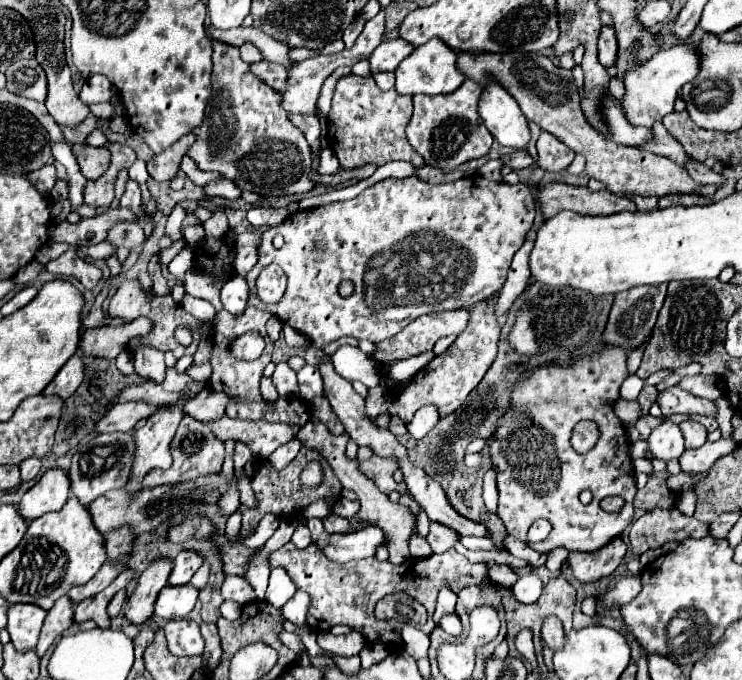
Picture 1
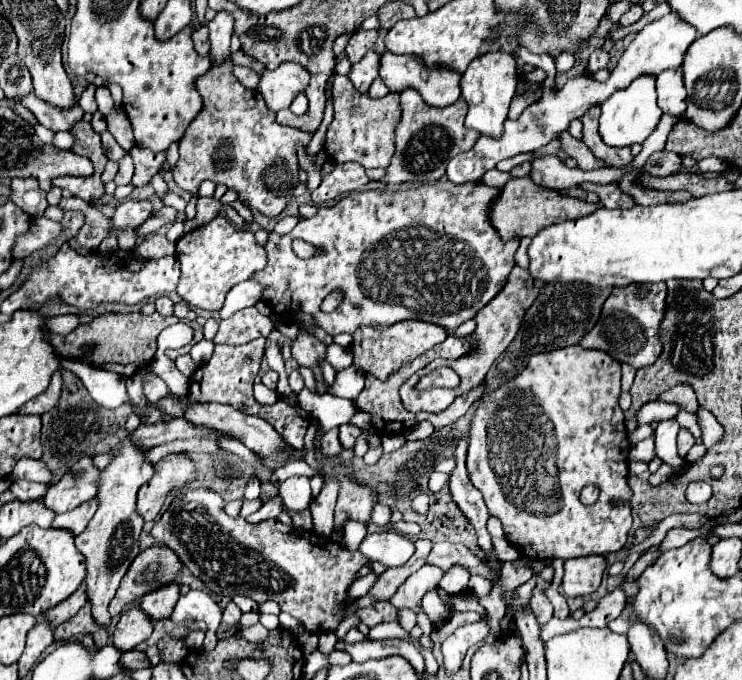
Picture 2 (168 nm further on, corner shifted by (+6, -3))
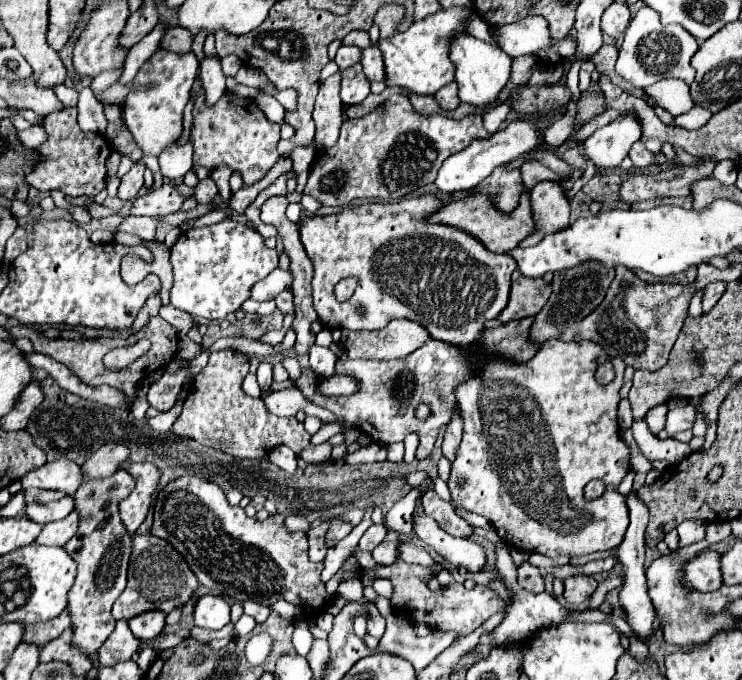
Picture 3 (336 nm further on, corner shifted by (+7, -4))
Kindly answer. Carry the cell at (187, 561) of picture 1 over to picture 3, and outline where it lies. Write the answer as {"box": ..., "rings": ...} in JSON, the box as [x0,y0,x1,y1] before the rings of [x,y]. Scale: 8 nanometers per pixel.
{"box":[130,610,166,640],"rings":[[[148,610],[148,614],[138,614],[136,618],[130,618],[130,630],[136,634],[136,638],[140,640],[148,640],[148,638],[156,638],[160,636],[166,614],[162,610]]]}

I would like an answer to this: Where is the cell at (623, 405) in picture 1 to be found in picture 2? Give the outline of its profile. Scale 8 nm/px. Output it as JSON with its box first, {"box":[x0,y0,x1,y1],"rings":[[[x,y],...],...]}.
{"box":[637,399,679,425],"rings":[[[657,399],[657,401],[651,401],[639,409],[637,421],[639,421],[639,425],[643,425],[643,423],[651,425],[651,423],[659,423],[665,419],[673,419],[677,413],[679,413],[677,405],[671,405],[671,403]]]}

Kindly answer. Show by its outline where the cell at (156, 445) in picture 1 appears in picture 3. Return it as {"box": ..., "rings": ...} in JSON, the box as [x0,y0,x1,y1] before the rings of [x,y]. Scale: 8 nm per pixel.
{"box":[64,470,134,654],"rings":[[[116,470],[110,478],[84,482],[76,494],[76,510],[80,512],[80,528],[64,546],[78,564],[74,586],[68,594],[68,610],[72,616],[72,642],[86,654],[94,654],[114,630],[110,608],[126,588],[126,570],[132,552],[132,534],[120,522],[120,502],[132,492],[134,478],[126,470]]]}

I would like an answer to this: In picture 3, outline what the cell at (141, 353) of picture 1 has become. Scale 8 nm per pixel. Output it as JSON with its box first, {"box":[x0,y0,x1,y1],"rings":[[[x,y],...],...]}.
{"box":[148,366,190,410],"rings":[[[184,366],[176,372],[164,372],[164,376],[150,386],[148,402],[158,410],[170,410],[176,402],[176,396],[182,384],[190,378],[190,366]]]}

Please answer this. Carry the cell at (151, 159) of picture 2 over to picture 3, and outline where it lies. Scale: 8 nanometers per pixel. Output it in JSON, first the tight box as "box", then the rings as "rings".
{"box":[118,162,146,200],"rings":[[[136,162],[132,166],[132,170],[120,182],[118,198],[122,198],[122,200],[134,200],[138,196],[138,192],[144,186],[144,170],[146,170],[146,166],[142,162]]]}

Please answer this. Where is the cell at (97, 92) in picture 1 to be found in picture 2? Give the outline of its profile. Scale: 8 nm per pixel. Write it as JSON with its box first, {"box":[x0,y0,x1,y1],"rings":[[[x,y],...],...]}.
{"box":[95,87,135,151],"rings":[[[99,87],[95,97],[99,103],[99,111],[103,113],[107,122],[107,130],[125,151],[131,151],[131,147],[135,145],[135,137],[133,137],[131,124],[124,110],[122,107],[116,108],[115,101],[111,99],[111,93],[107,87]]]}

